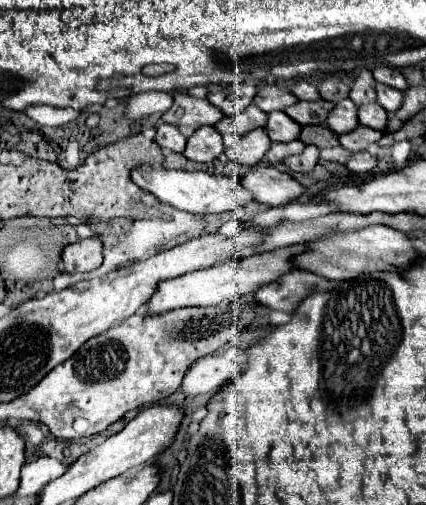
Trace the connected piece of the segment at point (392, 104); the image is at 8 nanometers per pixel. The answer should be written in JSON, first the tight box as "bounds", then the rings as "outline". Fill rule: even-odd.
{"bounds":[376,84,404,112],"outline":[[[376,84],[376,102],[386,112],[396,112],[402,106],[404,92],[398,92],[396,88],[388,88],[386,84]]]}

